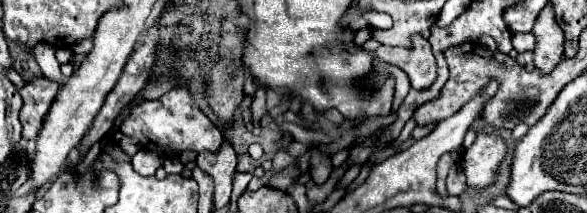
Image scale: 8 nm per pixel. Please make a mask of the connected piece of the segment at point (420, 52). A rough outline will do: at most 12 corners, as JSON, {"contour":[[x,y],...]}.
{"contour":[[416,36],[412,50],[385,46],[379,56],[405,70],[415,90],[437,78],[427,39]]}

